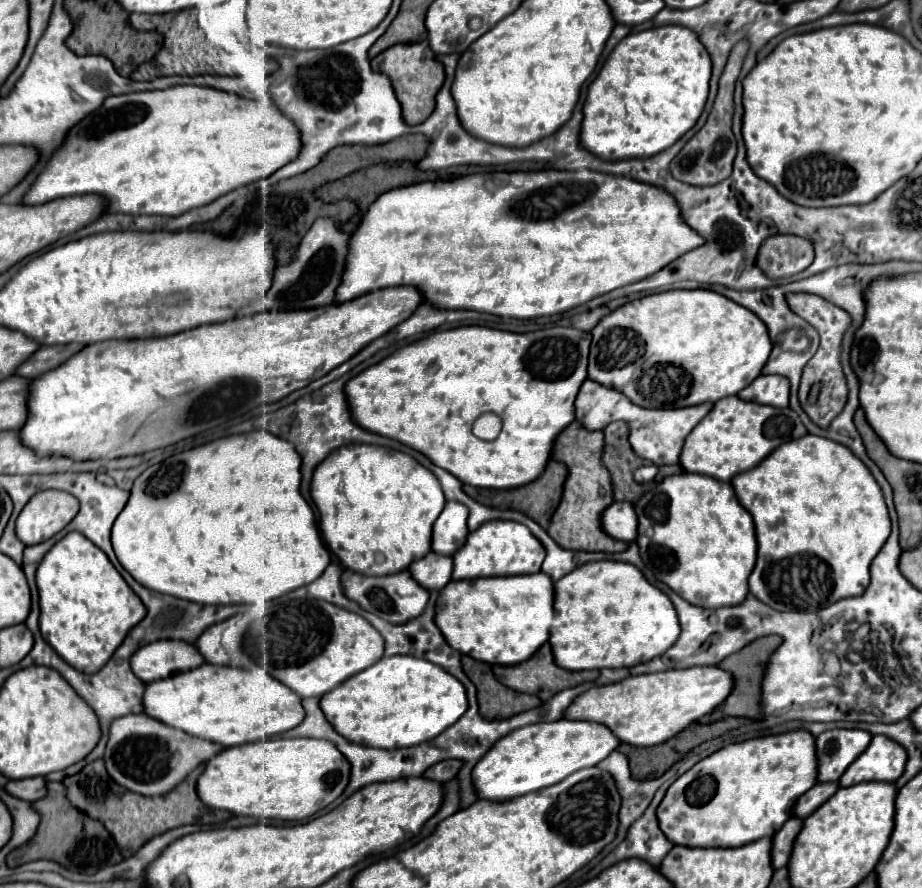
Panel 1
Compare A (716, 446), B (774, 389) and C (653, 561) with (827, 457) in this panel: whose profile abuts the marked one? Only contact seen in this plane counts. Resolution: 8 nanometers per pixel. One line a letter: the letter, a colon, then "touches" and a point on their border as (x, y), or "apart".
A: touches (769, 454)
B: apart
C: touches (754, 532)

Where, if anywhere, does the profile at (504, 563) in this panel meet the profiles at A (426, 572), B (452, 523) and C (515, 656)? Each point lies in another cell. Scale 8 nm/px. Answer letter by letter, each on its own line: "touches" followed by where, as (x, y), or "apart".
A: touches (452, 567)
B: touches (461, 545)
C: touches (497, 576)

